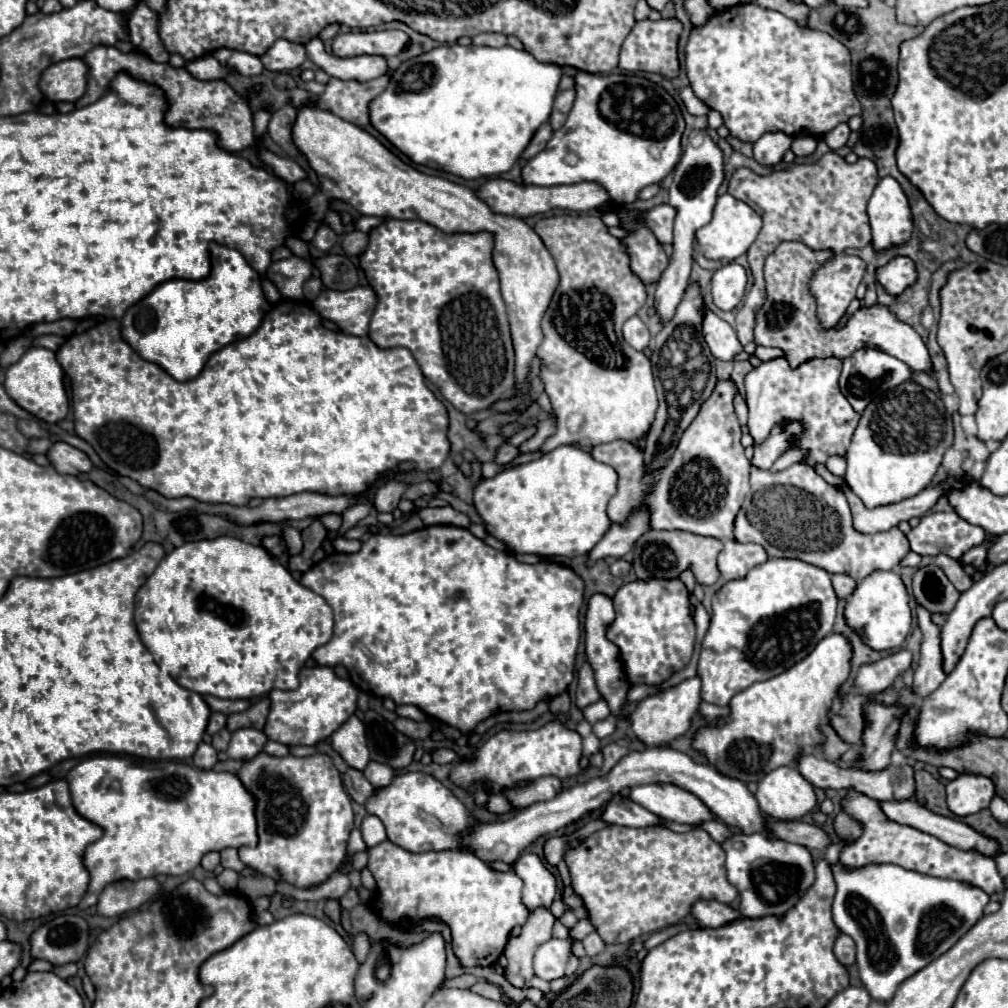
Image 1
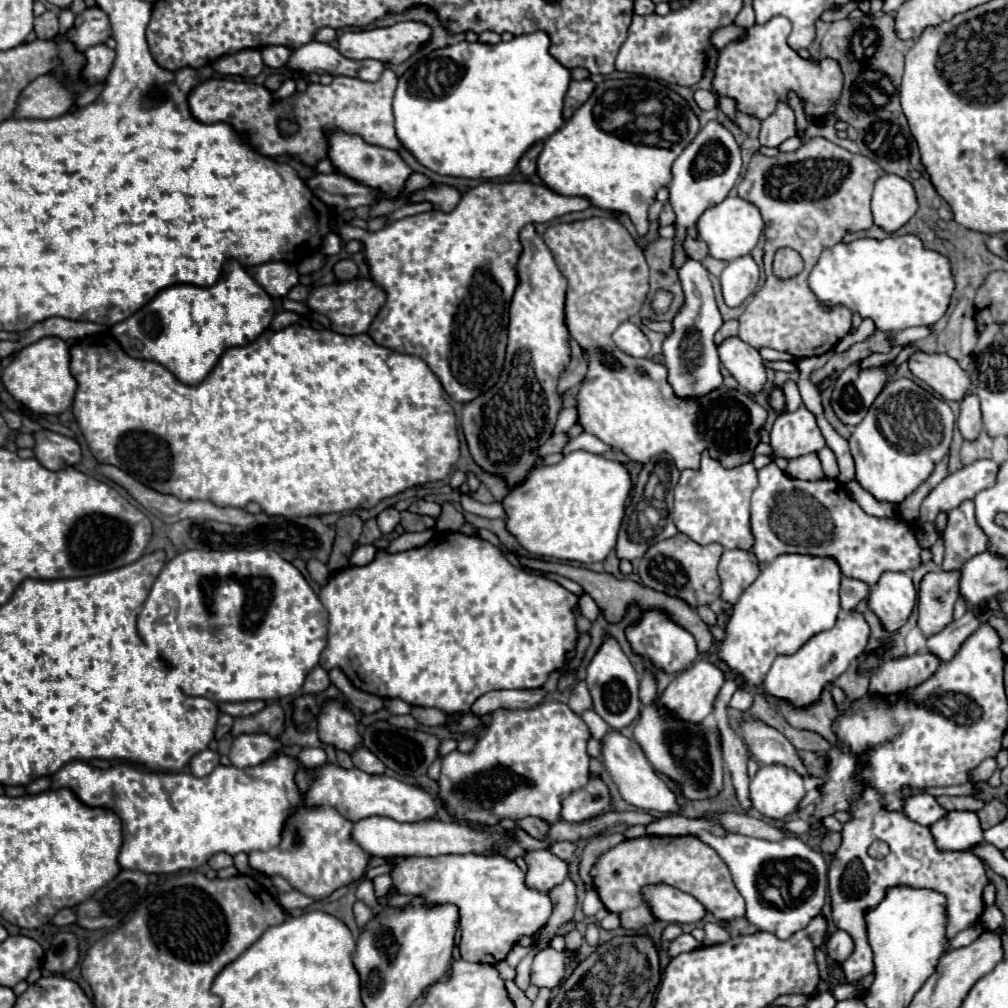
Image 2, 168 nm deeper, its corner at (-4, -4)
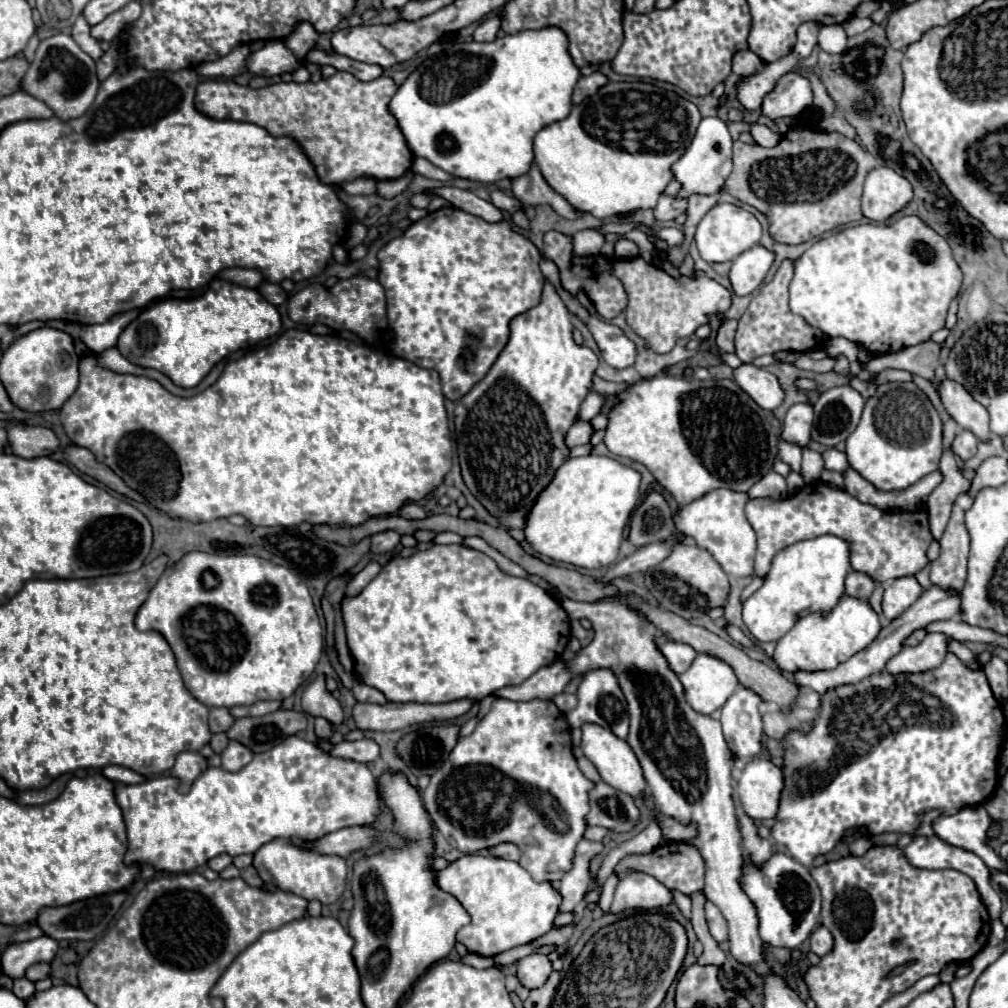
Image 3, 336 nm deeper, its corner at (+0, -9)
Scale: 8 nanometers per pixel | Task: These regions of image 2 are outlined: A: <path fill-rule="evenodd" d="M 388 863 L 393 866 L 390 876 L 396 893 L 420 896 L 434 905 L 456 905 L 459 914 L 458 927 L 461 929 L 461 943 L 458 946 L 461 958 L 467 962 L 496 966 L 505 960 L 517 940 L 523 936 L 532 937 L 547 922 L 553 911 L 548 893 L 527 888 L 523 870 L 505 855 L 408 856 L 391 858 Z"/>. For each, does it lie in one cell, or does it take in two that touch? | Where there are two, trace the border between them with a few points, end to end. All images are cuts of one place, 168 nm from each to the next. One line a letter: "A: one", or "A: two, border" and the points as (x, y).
A: one

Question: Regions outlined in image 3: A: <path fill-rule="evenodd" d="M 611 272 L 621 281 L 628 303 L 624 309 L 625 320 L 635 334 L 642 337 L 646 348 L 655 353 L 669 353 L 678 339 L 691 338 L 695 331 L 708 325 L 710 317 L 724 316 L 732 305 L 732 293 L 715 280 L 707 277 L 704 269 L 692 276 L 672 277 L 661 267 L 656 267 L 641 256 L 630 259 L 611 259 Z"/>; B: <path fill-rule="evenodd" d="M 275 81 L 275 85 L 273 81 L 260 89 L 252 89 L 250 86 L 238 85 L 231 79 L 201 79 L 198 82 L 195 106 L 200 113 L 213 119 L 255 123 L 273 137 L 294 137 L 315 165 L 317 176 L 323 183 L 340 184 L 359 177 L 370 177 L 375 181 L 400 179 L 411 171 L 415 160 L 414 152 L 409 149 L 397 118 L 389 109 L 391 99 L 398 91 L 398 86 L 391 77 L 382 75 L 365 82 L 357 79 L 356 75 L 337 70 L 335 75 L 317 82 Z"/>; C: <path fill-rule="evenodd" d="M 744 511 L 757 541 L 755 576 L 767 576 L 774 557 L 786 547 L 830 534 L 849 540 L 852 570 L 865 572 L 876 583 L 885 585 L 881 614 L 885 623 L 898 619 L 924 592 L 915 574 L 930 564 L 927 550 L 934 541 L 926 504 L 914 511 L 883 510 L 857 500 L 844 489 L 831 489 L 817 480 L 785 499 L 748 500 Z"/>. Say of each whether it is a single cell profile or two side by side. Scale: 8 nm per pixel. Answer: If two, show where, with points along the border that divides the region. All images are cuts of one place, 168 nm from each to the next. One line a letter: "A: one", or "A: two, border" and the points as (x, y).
A: one
B: one
C: two, border (914, 576), (901, 576), (885, 585)

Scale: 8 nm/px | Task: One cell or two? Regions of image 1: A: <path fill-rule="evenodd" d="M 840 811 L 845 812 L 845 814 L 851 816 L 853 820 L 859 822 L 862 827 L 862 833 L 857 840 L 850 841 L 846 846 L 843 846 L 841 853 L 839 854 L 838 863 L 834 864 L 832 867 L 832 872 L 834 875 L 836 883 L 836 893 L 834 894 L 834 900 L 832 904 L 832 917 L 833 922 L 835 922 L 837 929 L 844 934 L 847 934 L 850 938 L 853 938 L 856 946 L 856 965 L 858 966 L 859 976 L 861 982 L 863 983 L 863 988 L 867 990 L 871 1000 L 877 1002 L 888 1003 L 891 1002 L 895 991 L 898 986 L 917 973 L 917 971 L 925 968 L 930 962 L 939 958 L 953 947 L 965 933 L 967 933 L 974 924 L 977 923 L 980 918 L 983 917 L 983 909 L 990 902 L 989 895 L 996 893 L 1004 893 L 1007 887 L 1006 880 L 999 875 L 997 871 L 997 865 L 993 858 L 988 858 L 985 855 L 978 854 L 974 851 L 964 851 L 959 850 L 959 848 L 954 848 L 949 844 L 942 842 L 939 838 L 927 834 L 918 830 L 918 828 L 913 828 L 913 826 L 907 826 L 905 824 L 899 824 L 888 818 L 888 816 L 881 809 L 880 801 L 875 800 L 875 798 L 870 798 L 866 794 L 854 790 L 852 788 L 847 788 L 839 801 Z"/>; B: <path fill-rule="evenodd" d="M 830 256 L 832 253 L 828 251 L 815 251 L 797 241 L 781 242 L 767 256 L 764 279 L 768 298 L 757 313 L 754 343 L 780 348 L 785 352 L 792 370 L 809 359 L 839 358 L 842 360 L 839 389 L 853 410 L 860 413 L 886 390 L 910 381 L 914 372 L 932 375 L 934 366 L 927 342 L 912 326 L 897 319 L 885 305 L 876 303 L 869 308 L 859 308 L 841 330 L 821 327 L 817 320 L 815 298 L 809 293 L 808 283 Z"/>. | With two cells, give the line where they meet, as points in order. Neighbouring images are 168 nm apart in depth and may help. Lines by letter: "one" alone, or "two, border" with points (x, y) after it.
A: two, border (838, 863), (845, 869), (869, 863), (893, 863), (906, 869), (980, 887), (988, 895)
B: two, border (842, 361), (861, 347), (874, 347), (894, 355), (913, 372)

